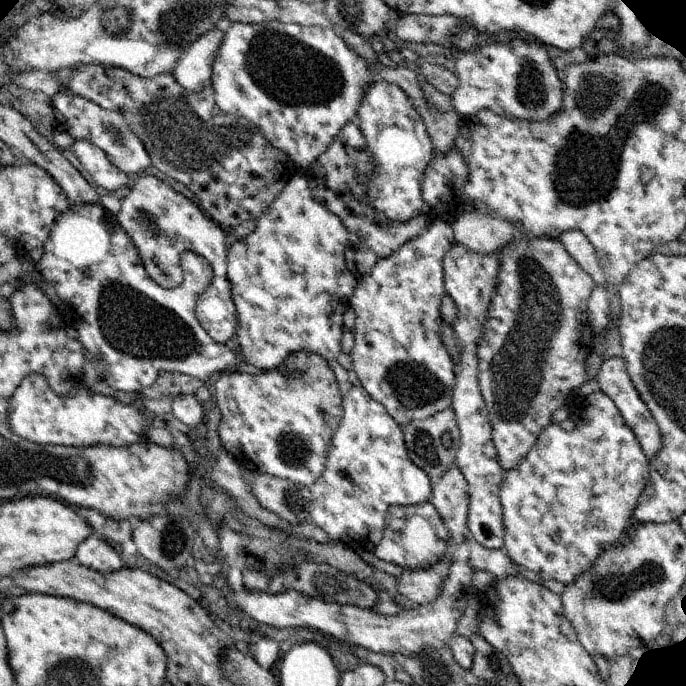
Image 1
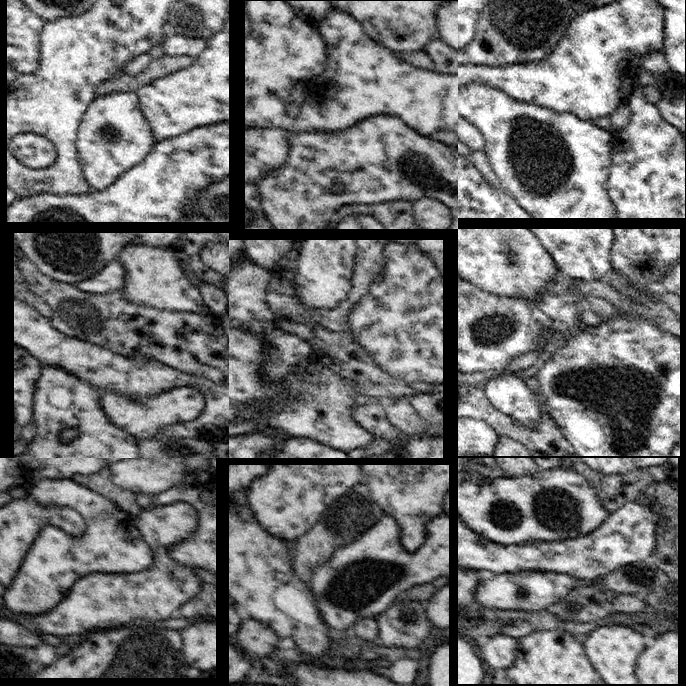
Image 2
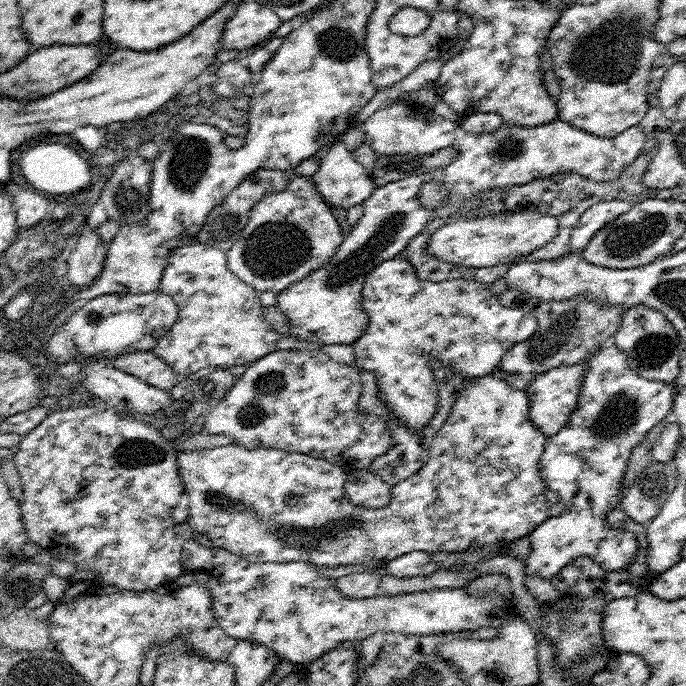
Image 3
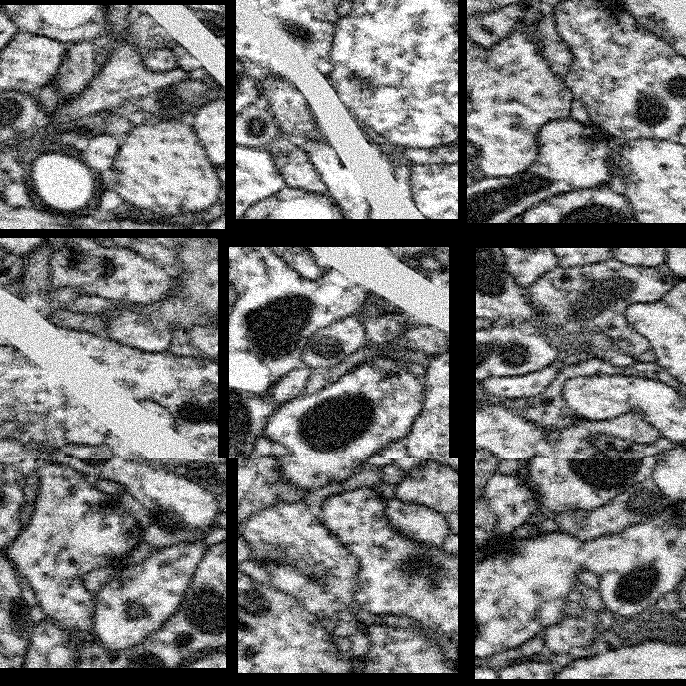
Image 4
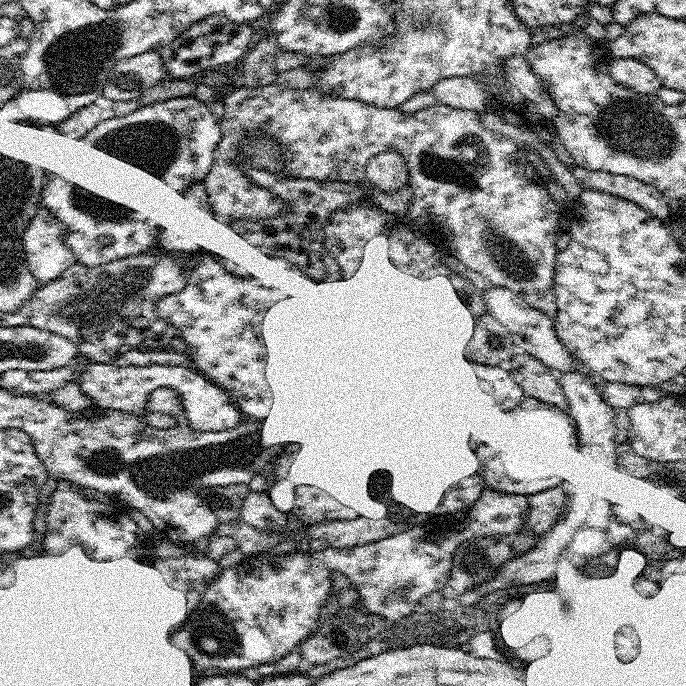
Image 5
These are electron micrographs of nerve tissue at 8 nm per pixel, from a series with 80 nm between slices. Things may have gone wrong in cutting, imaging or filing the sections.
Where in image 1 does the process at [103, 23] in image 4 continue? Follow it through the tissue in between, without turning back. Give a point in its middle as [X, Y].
[415, 538]

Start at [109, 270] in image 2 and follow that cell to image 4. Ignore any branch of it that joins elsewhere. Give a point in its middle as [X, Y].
[499, 388]

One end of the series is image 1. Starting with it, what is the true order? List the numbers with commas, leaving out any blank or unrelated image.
1, 5, 4, 3, 2

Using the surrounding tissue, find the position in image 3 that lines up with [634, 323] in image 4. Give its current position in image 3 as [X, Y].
[522, 315]

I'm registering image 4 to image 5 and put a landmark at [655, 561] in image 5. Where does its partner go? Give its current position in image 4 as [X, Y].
[192, 104]

